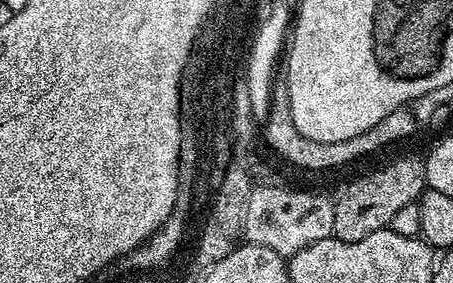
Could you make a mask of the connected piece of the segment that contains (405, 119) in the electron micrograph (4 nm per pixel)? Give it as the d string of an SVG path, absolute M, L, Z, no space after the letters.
M282 78L274 81L271 108L273 115L270 116L270 139L274 142L274 147L278 148L283 155L289 156L291 160L305 166L307 173L310 174L326 172L329 168L342 168L345 164L368 155L369 152L378 152L381 148L396 143L397 140L408 139L413 134L414 128L416 129L416 117L409 107L405 107L392 110L392 114L380 118L380 122L376 122L372 130L364 130L364 134L356 134L356 138L348 138L344 142L312 142L312 138L304 138L304 134L300 134L300 130L296 130L292 122L288 86Z

